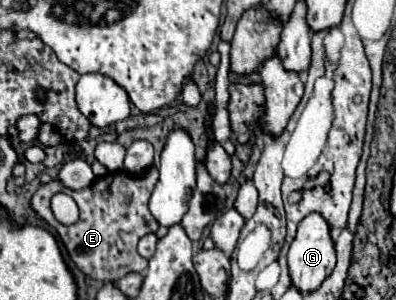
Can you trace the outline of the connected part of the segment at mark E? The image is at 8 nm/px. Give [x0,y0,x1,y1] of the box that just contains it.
[33,165,159,283]

